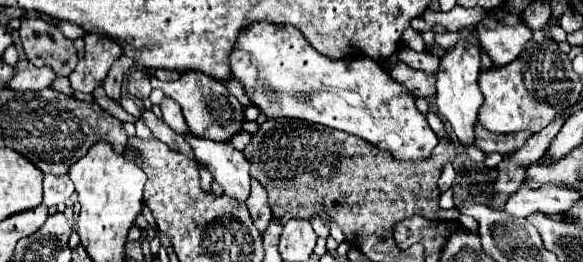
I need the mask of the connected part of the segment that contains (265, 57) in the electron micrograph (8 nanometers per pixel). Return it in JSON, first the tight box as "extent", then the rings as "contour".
{"extent":[230,21,438,163],"contour":[[[254,21],[238,33],[238,41],[230,53],[230,71],[236,81],[242,83],[250,103],[268,119],[290,117],[310,123],[318,123],[330,129],[340,129],[350,135],[358,135],[364,141],[390,151],[398,161],[420,163],[430,157],[438,143],[436,133],[426,123],[426,117],[416,109],[414,97],[406,93],[404,85],[392,81],[392,77],[382,69],[382,65],[370,57],[344,57],[330,59],[316,53],[310,43],[294,25],[276,25],[266,21]]]}

